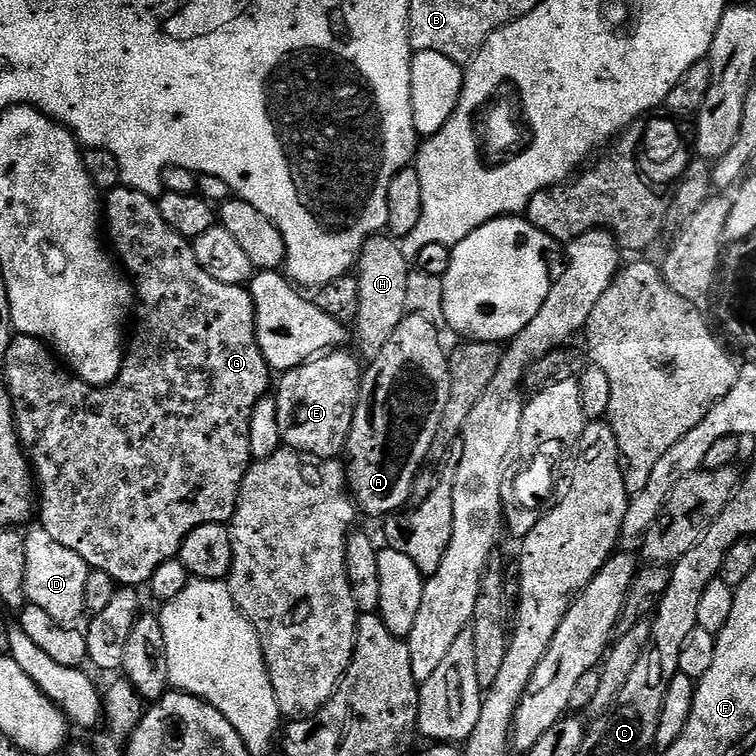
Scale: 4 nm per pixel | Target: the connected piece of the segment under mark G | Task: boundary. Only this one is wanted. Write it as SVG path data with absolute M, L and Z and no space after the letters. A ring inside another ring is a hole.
M123 186L115 188L103 197L102 220L106 225L106 236L110 241L111 251L122 265L134 289L136 333L133 336L131 333L130 343L124 354L124 365L120 368L118 378L105 388L95 388L94 385L79 380L69 371L44 341L16 334L13 335L10 346L2 358L4 364L2 380L8 386L12 408L16 411L16 430L20 437L20 445L24 447L24 455L28 457L34 469L39 496L38 520L40 516L39 523L44 532L50 534L54 542L62 542L66 550L74 550L78 558L88 563L89 569L110 574L110 578L115 580L117 585L141 586L140 584L147 585L151 581L158 566L179 557L186 534L190 534L198 526L228 524L231 521L232 515L236 512L236 504L240 500L240 484L254 460L250 452L251 415L254 414L258 402L269 395L274 384L274 373L258 346L256 311L251 291L239 284L227 284L210 278L210 274L206 274L206 270L198 266L198 258L190 241L170 230L170 226L166 226L160 213L160 205L153 197L133 188Z

